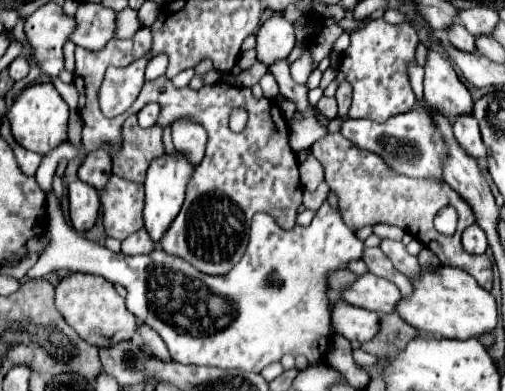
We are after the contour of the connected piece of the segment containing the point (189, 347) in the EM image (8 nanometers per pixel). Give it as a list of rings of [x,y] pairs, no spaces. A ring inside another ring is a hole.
[[[51,193],[49,195],[49,209],[47,211],[53,211],[51,215],[51,223],[49,223],[49,231],[45,233],[45,237],[49,239],[49,245],[43,249],[43,253],[39,255],[37,263],[31,267],[31,271],[27,273],[27,277],[31,279],[41,279],[45,275],[49,275],[51,271],[81,271],[81,273],[91,273],[91,275],[101,275],[105,277],[107,281],[111,281],[113,285],[123,285],[127,289],[127,309],[137,317],[139,323],[145,323],[149,327],[153,327],[161,339],[165,341],[167,349],[169,349],[169,355],[173,361],[177,363],[183,363],[183,365],[213,365],[213,367],[221,367],[221,369],[245,369],[245,371],[255,371],[259,373],[263,367],[267,367],[269,363],[273,361],[279,361],[285,353],[291,353],[291,355],[305,355],[309,365],[327,365],[323,363],[325,355],[327,355],[327,349],[329,349],[329,299],[327,299],[327,281],[325,281],[325,275],[327,271],[335,271],[335,269],[343,269],[347,265],[347,261],[351,259],[359,259],[361,253],[363,253],[363,241],[345,225],[345,221],[341,221],[341,211],[339,209],[333,209],[327,201],[323,201],[323,205],[319,207],[317,215],[313,217],[311,225],[309,227],[299,227],[295,225],[291,231],[285,231],[281,229],[267,213],[257,213],[253,217],[253,225],[251,225],[251,241],[247,245],[247,251],[243,253],[241,261],[229,271],[229,275],[221,275],[221,277],[211,277],[211,275],[203,275],[199,273],[197,269],[193,269],[187,261],[179,259],[179,257],[173,257],[169,253],[165,253],[161,247],[155,249],[155,257],[153,255],[135,255],[135,257],[129,257],[129,255],[123,255],[123,253],[113,253],[109,251],[107,247],[95,243],[95,241],[89,241],[85,237],[81,237],[73,227],[69,227],[61,215],[61,207],[55,199],[55,195]]]

